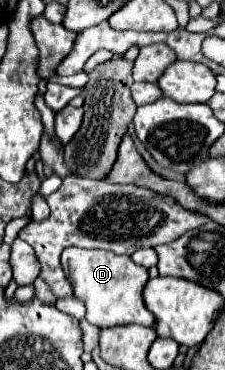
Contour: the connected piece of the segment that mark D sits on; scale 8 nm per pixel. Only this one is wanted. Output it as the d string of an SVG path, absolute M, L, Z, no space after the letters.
M67 247L61 253L61 261L63 265L69 267L69 281L73 285L73 295L85 303L89 323L97 327L115 327L127 323L153 327L153 315L145 309L141 297L149 275L147 269L135 265L131 257L115 255L111 251Z

